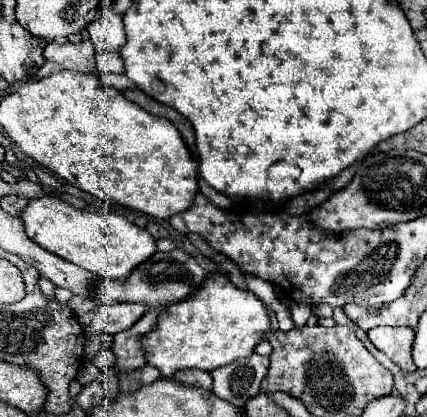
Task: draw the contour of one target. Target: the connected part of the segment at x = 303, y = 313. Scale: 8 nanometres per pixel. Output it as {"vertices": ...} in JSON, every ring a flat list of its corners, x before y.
{"vertices":[[294,303,290,309,292,309,290,313,292,313,292,319,294,319,294,325,296,325,296,327,306,325,308,317,312,315,312,307,306,305,306,303]]}

